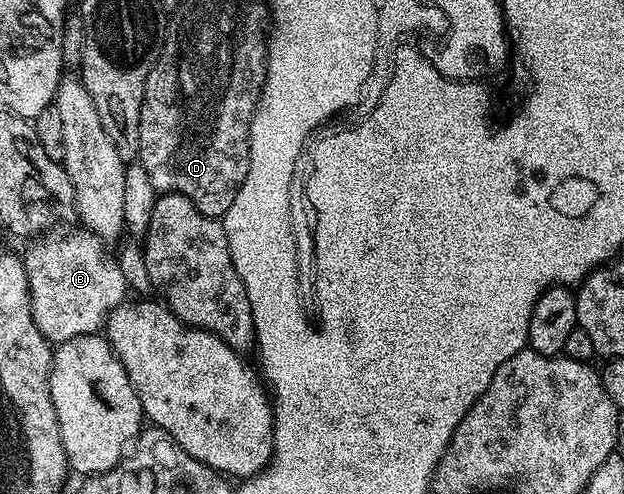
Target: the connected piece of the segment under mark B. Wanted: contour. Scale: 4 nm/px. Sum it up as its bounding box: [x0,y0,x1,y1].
[24,230,128,346]

